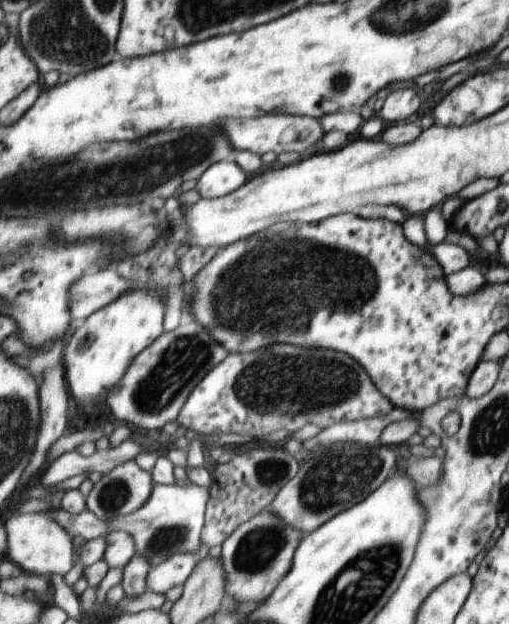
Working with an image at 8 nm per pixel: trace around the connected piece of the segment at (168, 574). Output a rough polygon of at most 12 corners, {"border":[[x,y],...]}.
{"border":[[198,550],[177,553],[155,566],[149,590],[163,594],[183,586]]}

